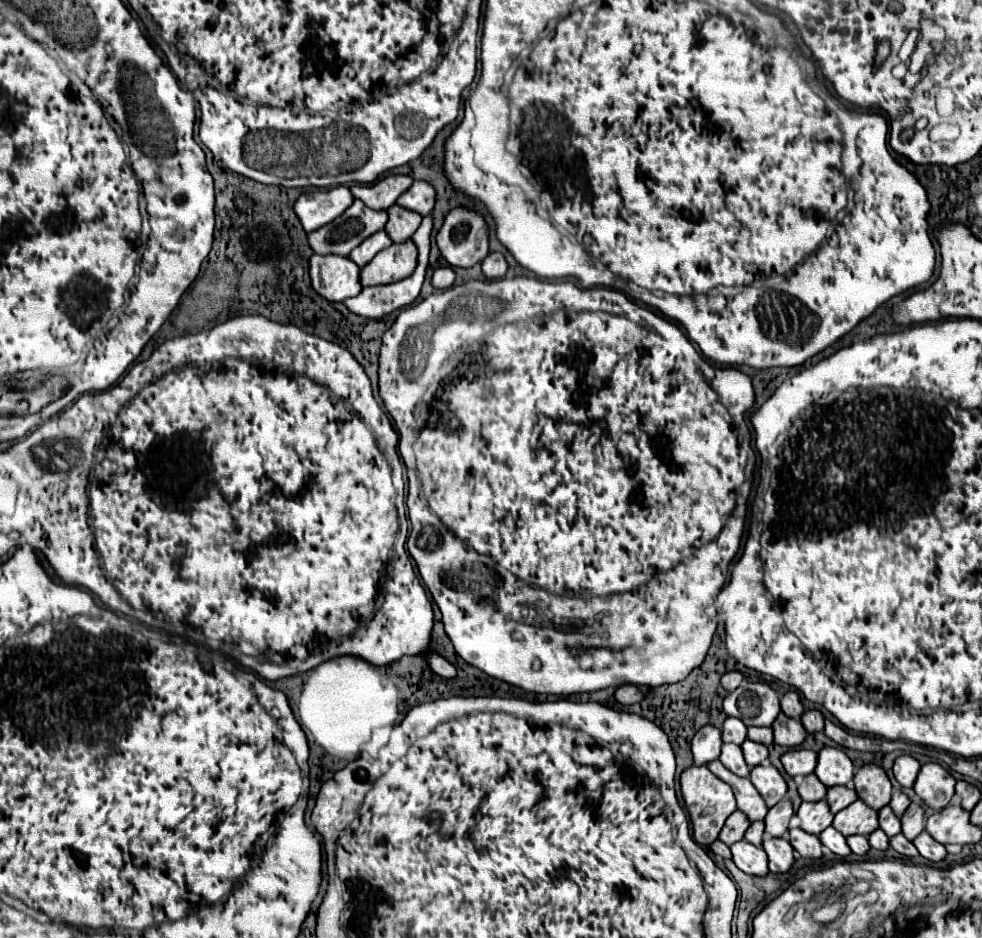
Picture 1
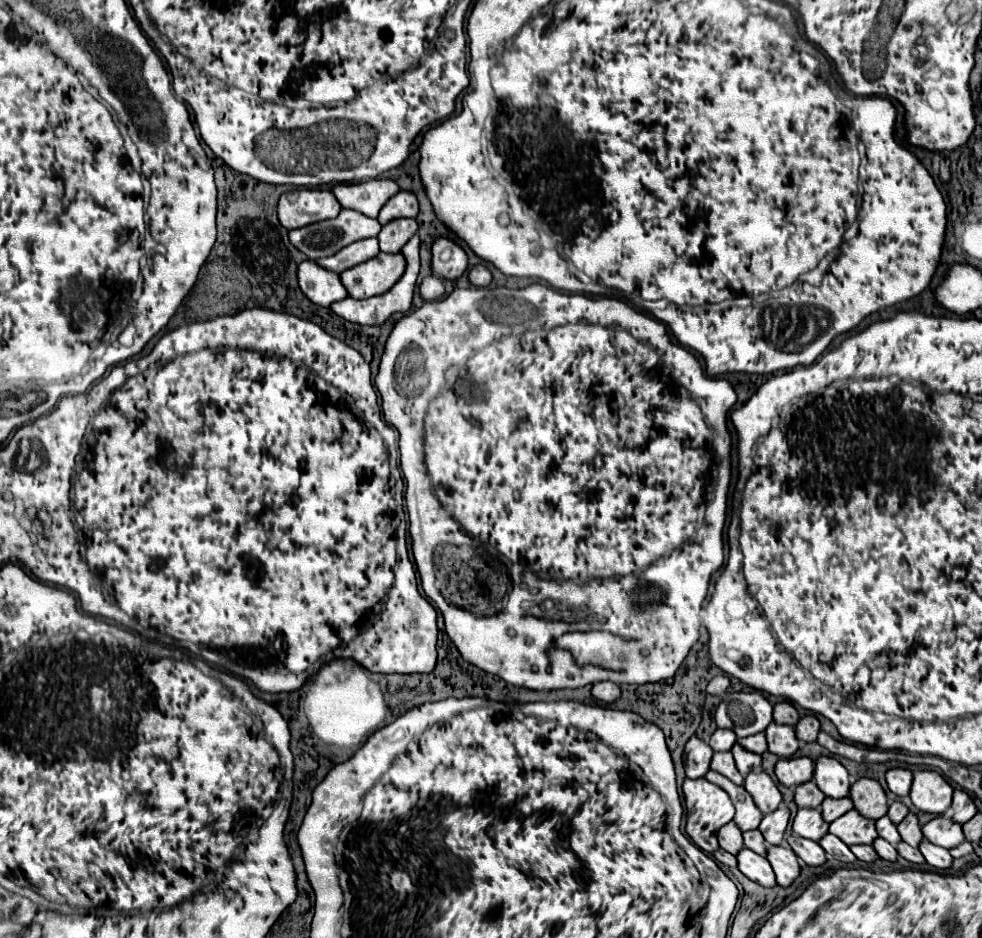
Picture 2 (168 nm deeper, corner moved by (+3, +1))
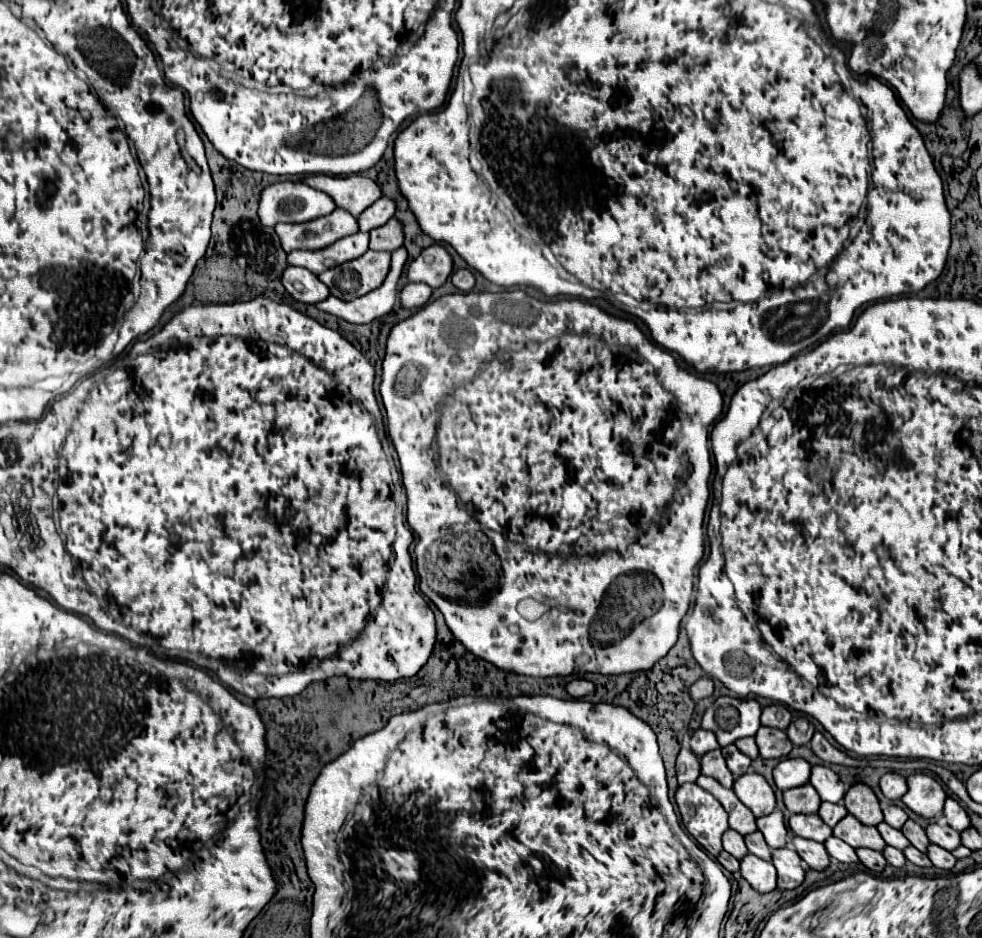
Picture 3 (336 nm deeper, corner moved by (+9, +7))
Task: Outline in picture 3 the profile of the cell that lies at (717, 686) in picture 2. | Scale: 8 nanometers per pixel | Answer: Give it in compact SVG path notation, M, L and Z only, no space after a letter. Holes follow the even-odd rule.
M701 678L697 680L691 688L689 688L689 696L697 702L701 698L709 698L713 694L713 682L709 678Z

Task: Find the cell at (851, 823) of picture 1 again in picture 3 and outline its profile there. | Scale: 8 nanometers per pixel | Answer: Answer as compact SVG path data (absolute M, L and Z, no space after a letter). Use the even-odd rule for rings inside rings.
M847 814L847 816L833 828L833 836L841 838L843 842L847 842L851 848L871 848L871 850L881 852L881 850L887 846L877 828L861 824L861 822L859 822L857 818L853 818L851 814Z

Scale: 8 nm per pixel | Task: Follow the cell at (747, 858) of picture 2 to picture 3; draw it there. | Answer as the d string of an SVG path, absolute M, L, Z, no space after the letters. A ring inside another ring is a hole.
M747 854L741 860L741 876L759 894L771 892L777 886L777 870L775 870L775 866L771 862L765 862L765 860L755 858L753 854Z

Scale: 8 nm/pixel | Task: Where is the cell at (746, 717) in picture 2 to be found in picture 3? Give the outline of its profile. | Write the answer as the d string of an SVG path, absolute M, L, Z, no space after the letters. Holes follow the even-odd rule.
M717 698L703 714L701 728L717 736L721 748L735 744L739 738L755 736L761 722L761 706L751 698Z

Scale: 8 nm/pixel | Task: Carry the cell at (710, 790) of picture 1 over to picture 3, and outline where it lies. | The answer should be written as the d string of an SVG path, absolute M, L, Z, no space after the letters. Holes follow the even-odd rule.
M697 784L679 786L675 802L687 832L703 850L707 850L711 856L719 856L719 852L723 852L721 836L725 830L729 830L727 812L723 806Z

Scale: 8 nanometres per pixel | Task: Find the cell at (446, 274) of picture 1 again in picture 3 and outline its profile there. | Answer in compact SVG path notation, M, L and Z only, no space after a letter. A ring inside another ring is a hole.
M407 284L401 292L399 292L399 302L401 302L401 308L421 308L427 304L429 296L431 296L431 286L425 286L425 284Z

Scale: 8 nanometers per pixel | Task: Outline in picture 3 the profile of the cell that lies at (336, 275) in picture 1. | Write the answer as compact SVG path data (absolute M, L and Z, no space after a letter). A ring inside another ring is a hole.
M287 266L281 276L281 282L285 290L303 304L317 304L329 296L329 288L305 268Z

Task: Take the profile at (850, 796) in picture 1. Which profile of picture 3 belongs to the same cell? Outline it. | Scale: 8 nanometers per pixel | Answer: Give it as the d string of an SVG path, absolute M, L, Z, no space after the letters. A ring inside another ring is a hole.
M823 802L817 814L821 816L821 820L823 820L823 822L825 822L827 826L835 828L835 824L837 824L839 820L843 820L843 816L847 816L847 810L845 810L845 806L843 806L841 802L839 802L839 804L831 804L831 802Z

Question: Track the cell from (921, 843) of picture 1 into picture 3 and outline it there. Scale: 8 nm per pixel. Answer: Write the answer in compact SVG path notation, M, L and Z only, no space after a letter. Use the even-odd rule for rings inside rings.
M929 844L927 856L931 858L933 866L935 866L935 868L941 868L941 870L951 870L951 868L955 866L955 862L957 862L951 852L947 852L947 850L943 850L943 848L935 846L935 844Z

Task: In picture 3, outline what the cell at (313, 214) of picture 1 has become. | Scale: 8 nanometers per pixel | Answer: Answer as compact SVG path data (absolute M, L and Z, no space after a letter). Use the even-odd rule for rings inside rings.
M275 182L261 192L259 222L275 226L279 222L309 222L335 210L335 202L301 182Z

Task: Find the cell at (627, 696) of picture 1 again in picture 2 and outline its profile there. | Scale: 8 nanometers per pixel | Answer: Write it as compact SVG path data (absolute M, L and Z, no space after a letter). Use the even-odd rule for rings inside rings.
M599 682L599 684L593 686L591 692L593 692L593 696L595 696L597 700L607 702L607 704L615 702L615 700L621 696L621 688L619 688L617 684L613 684L613 682Z

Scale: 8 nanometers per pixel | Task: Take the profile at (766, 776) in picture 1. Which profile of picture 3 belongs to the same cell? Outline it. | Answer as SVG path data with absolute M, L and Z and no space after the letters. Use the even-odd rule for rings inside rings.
M757 772L739 776L733 784L733 792L749 810L753 810L757 818L771 814L771 810L775 808L775 794L767 780Z

